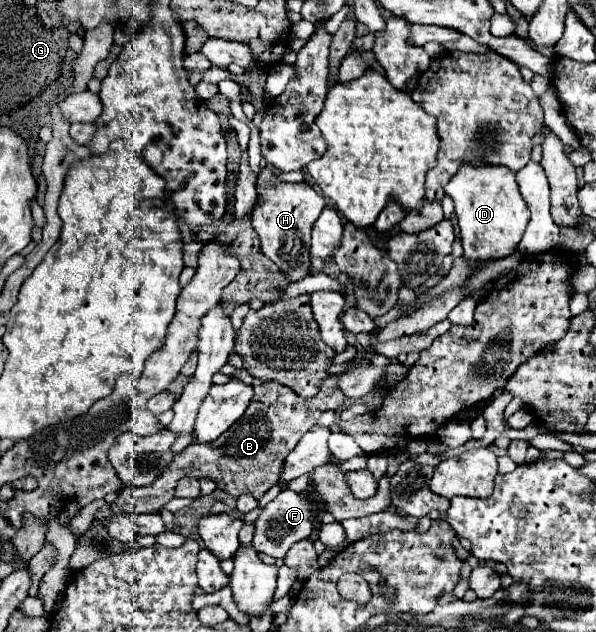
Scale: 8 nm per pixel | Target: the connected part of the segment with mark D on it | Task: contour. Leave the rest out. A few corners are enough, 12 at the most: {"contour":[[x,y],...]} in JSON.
{"contour":[[462,164],[444,186],[468,262],[518,250],[530,210],[512,170]]}

